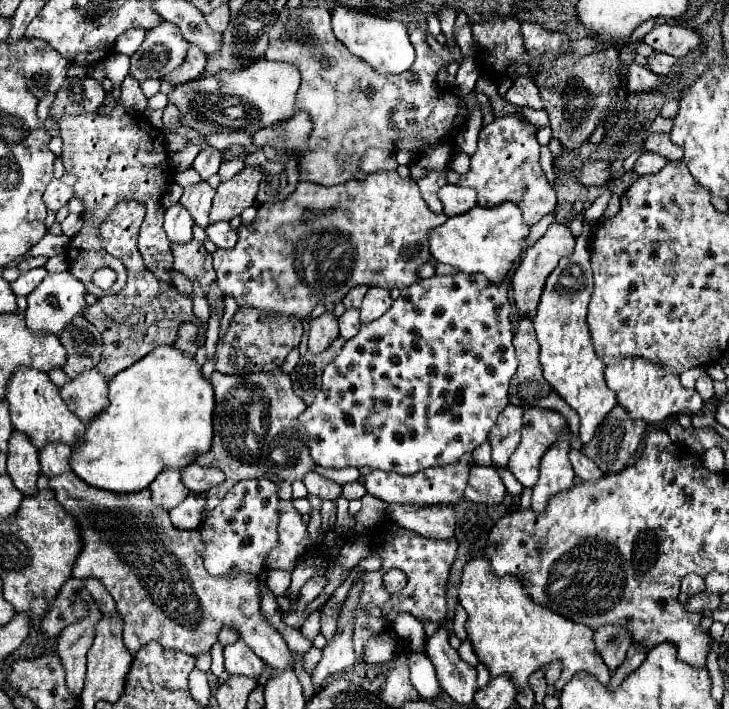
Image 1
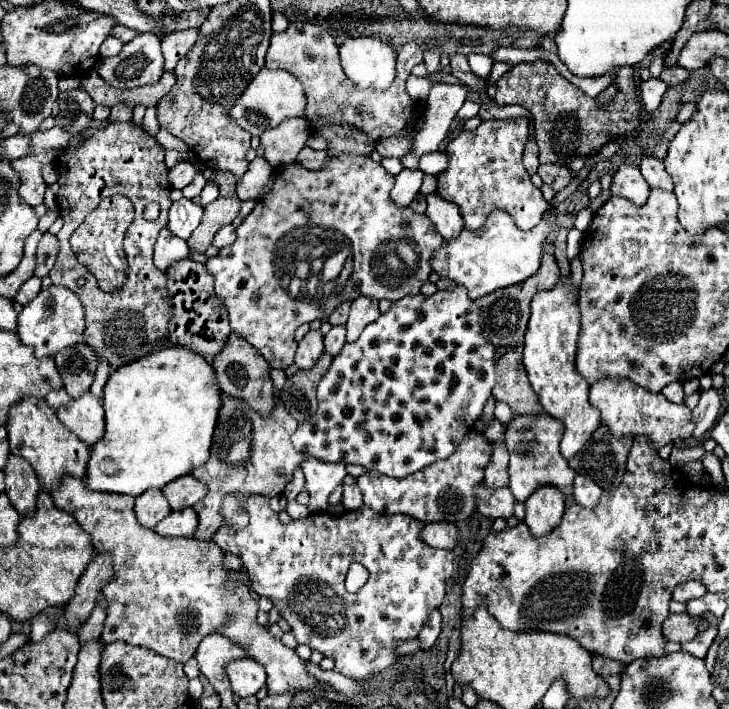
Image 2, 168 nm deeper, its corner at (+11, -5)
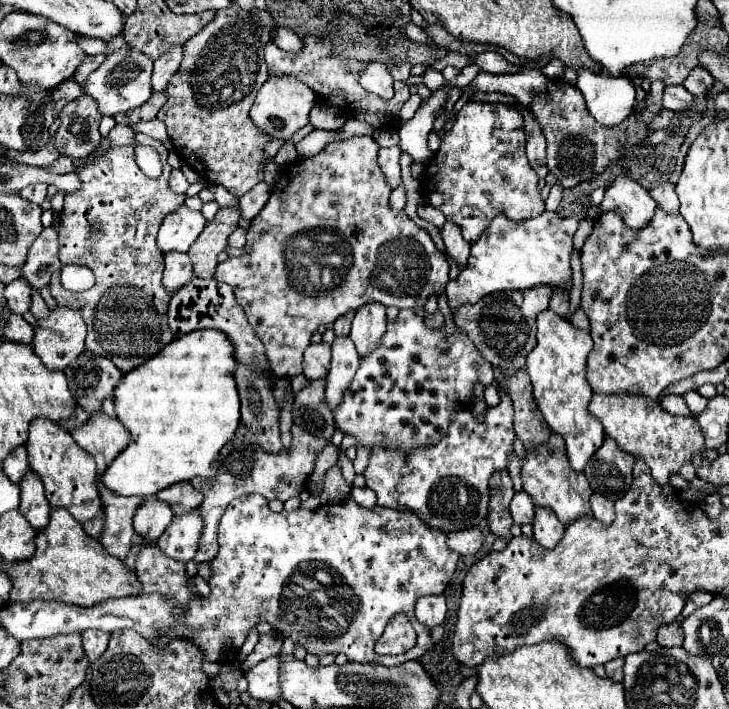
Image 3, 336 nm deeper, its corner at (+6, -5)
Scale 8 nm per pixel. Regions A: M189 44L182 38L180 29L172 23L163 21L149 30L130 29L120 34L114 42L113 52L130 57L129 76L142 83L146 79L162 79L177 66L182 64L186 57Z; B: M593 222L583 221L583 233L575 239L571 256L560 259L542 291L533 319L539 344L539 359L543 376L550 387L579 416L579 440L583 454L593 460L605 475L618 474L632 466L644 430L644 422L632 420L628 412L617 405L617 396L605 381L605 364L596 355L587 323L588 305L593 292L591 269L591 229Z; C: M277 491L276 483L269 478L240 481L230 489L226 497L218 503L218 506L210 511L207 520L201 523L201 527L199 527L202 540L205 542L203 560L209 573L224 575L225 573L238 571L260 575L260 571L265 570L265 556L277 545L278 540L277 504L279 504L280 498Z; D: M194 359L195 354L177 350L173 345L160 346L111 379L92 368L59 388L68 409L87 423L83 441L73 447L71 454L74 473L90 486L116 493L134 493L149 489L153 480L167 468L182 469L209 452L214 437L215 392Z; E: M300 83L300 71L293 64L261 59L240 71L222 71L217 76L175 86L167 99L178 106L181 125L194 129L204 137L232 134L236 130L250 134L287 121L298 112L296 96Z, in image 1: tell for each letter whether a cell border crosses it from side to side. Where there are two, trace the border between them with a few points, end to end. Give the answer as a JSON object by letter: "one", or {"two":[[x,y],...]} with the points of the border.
{"A":{"two":[[145,31],[139,46],[128,56]]},"B":{"two":[[617,405],[603,418],[595,429],[593,436],[583,445]]},"C":"one","D":{"two":[[110,379],[108,383],[108,404],[95,418],[87,423]]},"E":"one"}

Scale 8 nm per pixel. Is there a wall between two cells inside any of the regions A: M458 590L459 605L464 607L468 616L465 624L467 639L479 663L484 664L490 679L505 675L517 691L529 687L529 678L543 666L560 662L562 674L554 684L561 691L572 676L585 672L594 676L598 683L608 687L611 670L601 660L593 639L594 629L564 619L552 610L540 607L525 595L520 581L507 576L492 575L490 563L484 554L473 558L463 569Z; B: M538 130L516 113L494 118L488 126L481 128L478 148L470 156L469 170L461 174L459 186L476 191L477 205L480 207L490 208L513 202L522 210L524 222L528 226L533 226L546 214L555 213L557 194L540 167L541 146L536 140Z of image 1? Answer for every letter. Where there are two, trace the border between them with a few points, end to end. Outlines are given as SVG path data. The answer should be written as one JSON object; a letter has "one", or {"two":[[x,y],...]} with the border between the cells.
{"A":"one","B":"one"}

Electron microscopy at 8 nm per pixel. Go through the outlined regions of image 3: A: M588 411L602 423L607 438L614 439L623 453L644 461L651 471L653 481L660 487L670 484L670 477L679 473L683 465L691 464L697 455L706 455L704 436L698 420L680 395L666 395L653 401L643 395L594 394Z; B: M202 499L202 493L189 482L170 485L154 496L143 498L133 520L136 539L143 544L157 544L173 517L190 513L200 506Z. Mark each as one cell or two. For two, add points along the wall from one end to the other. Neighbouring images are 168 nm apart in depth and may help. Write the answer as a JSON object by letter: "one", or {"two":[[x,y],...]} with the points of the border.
{"A":{"two":[[658,400],[659,404],[671,414],[690,415]]},"B":{"two":[[153,497],[163,500],[171,508],[174,516]]}}

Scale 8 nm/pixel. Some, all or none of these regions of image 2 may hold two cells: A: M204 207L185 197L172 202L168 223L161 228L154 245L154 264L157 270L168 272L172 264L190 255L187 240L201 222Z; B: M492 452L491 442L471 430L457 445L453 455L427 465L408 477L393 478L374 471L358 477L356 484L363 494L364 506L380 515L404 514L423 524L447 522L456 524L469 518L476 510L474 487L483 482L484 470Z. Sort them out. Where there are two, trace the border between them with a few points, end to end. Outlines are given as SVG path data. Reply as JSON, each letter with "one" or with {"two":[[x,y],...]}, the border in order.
{"A":{"two":[[165,227],[175,235],[185,242]]},"B":"one"}

